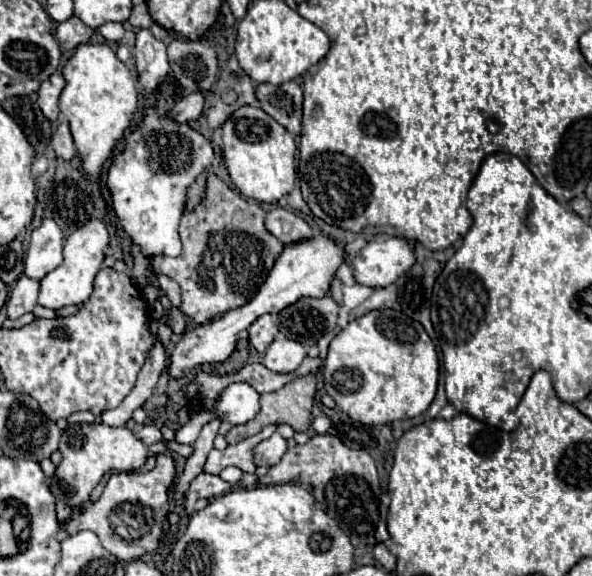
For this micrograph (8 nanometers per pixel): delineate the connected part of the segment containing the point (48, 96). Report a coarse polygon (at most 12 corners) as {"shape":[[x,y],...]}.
{"shape":[[63,75],[43,81],[37,105],[49,121],[59,115]]}

